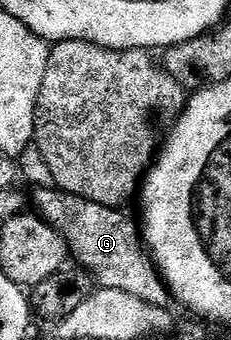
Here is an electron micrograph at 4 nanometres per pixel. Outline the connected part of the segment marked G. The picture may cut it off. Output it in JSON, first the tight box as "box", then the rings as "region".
{"box":[33,185,171,309],"region":[[[48,185],[49,187],[41,187],[33,195],[33,203],[35,206],[36,214],[40,215],[44,219],[47,225],[51,225],[51,229],[55,229],[60,233],[61,236],[65,238],[65,246],[67,248],[68,254],[71,256],[78,268],[82,271],[88,271],[90,275],[93,276],[94,284],[100,285],[104,289],[119,289],[123,293],[131,293],[135,297],[139,297],[144,303],[150,303],[153,307],[161,309],[166,305],[165,302],[170,302],[171,296],[168,287],[165,285],[165,280],[161,278],[156,267],[153,266],[152,258],[147,254],[146,248],[143,246],[143,235],[139,230],[138,224],[135,222],[133,224],[133,219],[129,215],[124,215],[126,212],[124,210],[118,209],[116,207],[108,207],[107,205],[99,205],[95,201],[87,201],[87,197],[75,197],[71,193],[66,191],[58,191],[56,186]]]}

